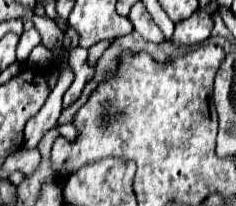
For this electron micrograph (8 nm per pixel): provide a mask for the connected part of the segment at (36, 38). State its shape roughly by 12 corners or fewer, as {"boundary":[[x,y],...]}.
{"boundary":[[36,29],[24,31],[16,47],[16,61],[24,63],[40,43]]}

